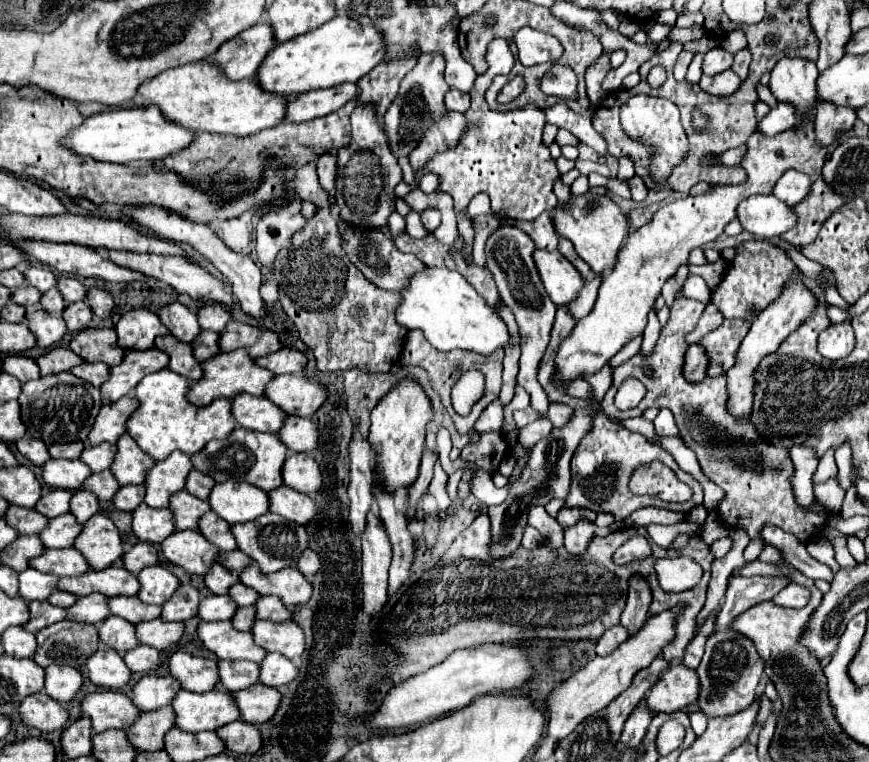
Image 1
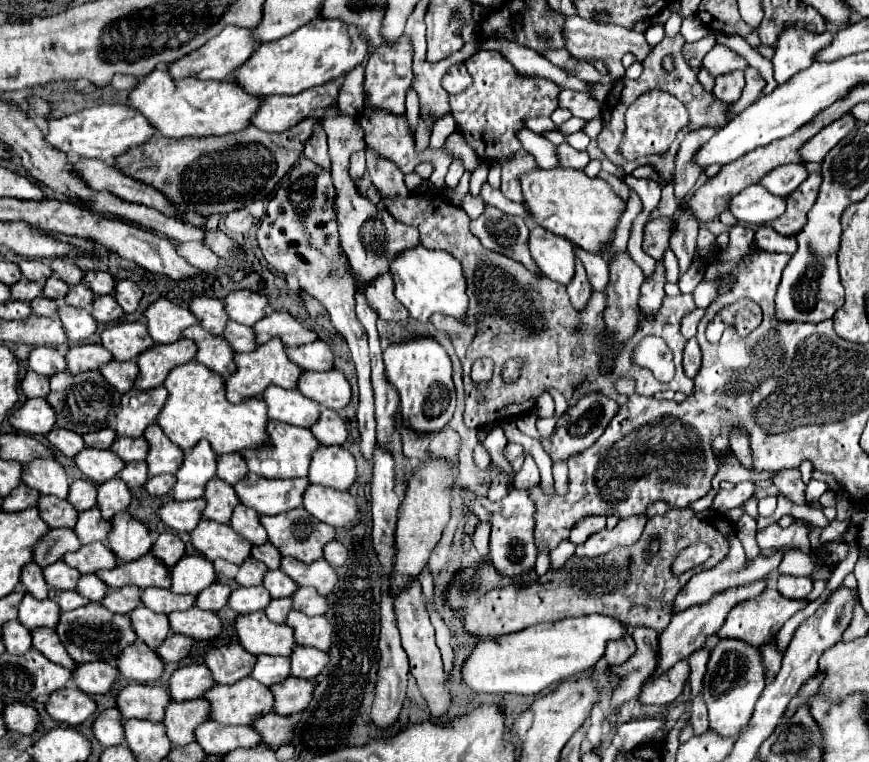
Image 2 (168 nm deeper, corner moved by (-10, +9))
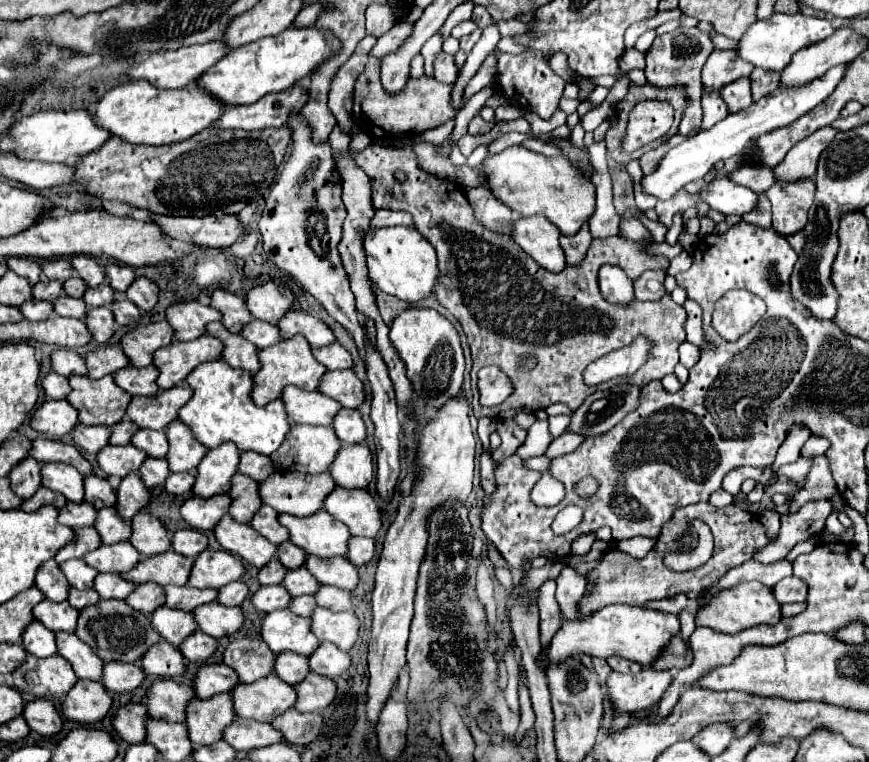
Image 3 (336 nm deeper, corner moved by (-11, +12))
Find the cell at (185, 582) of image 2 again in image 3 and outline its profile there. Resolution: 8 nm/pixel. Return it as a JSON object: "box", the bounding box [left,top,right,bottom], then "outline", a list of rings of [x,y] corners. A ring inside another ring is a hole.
{"box":[189,549,245,589],"outline":[[[205,549],[191,567],[189,587],[207,589],[223,587],[231,581],[237,581],[245,573],[245,563],[227,551]]]}

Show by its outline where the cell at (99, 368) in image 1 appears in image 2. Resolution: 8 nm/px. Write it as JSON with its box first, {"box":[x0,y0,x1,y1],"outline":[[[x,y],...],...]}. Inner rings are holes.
{"box":[100,360,138,392],"outline":[[[112,360],[106,366],[102,366],[100,372],[120,392],[130,392],[134,388],[134,378],[138,376],[138,364],[134,360],[128,360],[128,362]]]}

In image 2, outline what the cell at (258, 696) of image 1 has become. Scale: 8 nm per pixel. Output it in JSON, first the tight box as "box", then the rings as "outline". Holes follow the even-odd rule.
{"box":[270,676,314,716],"outline":[[[290,676],[286,682],[270,686],[270,690],[274,694],[274,712],[280,716],[290,716],[306,710],[314,692],[314,682]]]}

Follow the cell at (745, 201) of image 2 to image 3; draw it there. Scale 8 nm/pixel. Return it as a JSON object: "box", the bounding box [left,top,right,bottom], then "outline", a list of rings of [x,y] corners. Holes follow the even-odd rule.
{"box":[703,179,759,217],"outline":[[[715,179],[703,189],[703,199],[711,209],[723,215],[743,217],[757,207],[759,195],[743,185],[733,183],[731,179]]]}

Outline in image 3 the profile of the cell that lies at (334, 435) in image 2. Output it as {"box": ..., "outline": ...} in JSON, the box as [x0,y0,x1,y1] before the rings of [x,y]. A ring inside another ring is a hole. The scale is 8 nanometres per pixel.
{"box":[333,409,365,443],"outline":[[[339,409],[333,419],[333,431],[343,443],[361,443],[365,439],[365,423],[357,409]]]}

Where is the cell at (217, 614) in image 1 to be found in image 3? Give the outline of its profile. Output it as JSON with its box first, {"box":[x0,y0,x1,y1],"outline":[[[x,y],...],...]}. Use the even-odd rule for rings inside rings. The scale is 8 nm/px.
{"box":[249,585,291,613],"outline":[[[267,585],[267,587],[259,587],[255,593],[251,593],[249,601],[253,603],[253,607],[257,611],[267,613],[267,611],[275,611],[275,609],[285,609],[291,601],[291,595],[285,591],[283,585]]]}

